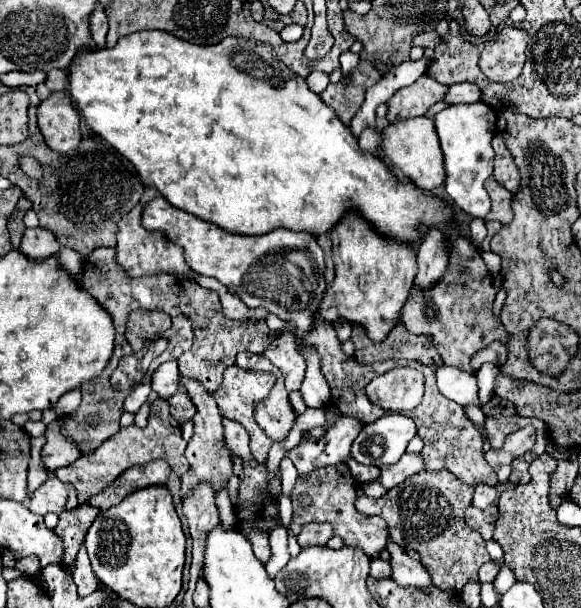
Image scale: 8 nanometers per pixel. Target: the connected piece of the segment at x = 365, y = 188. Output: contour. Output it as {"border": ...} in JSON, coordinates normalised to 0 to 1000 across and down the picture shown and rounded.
{"border":[[[281,49],[232,53],[232,56],[222,56],[219,63],[205,63],[205,69],[194,79],[170,79],[170,82],[157,82],[157,79],[139,82],[136,79],[129,95],[122,99],[115,128],[119,128],[115,151],[119,151],[119,161],[126,164],[133,184],[146,194],[146,201],[167,224],[174,224],[181,234],[188,234],[208,257],[215,257],[232,273],[232,280],[243,289],[250,306],[270,309],[274,319],[298,339],[305,339],[318,349],[329,349],[356,365],[367,365],[367,368],[380,372],[384,378],[391,375],[401,385],[439,388],[439,385],[460,385],[473,375],[497,375],[497,378],[511,378],[511,382],[525,378],[525,382],[535,382],[539,388],[552,388],[552,385],[563,385],[570,378],[570,372],[577,372],[577,365],[583,365],[583,359],[597,345],[614,345],[632,362],[639,362],[639,368],[649,372],[652,382],[676,388],[683,395],[694,395],[694,398],[704,398],[714,391],[718,372],[725,372],[728,382],[735,378],[735,372],[752,372],[752,375],[766,378],[766,385],[773,391],[780,391],[780,385],[783,385],[780,375],[773,372],[773,365],[780,359],[780,345],[769,342],[756,326],[725,322],[714,306],[694,303],[670,280],[670,273],[663,273],[652,260],[645,260],[635,250],[625,250],[614,237],[614,227],[601,217],[601,211],[590,207],[583,201],[583,194],[577,194],[577,184],[566,174],[559,174],[546,155],[539,155],[528,145],[528,135],[522,128],[515,128],[511,122],[501,122],[501,115],[484,109],[470,79],[456,69],[439,69],[439,66],[425,66],[425,63],[387,63],[384,69],[367,72],[367,76],[336,76],[336,72],[315,69]]]}

